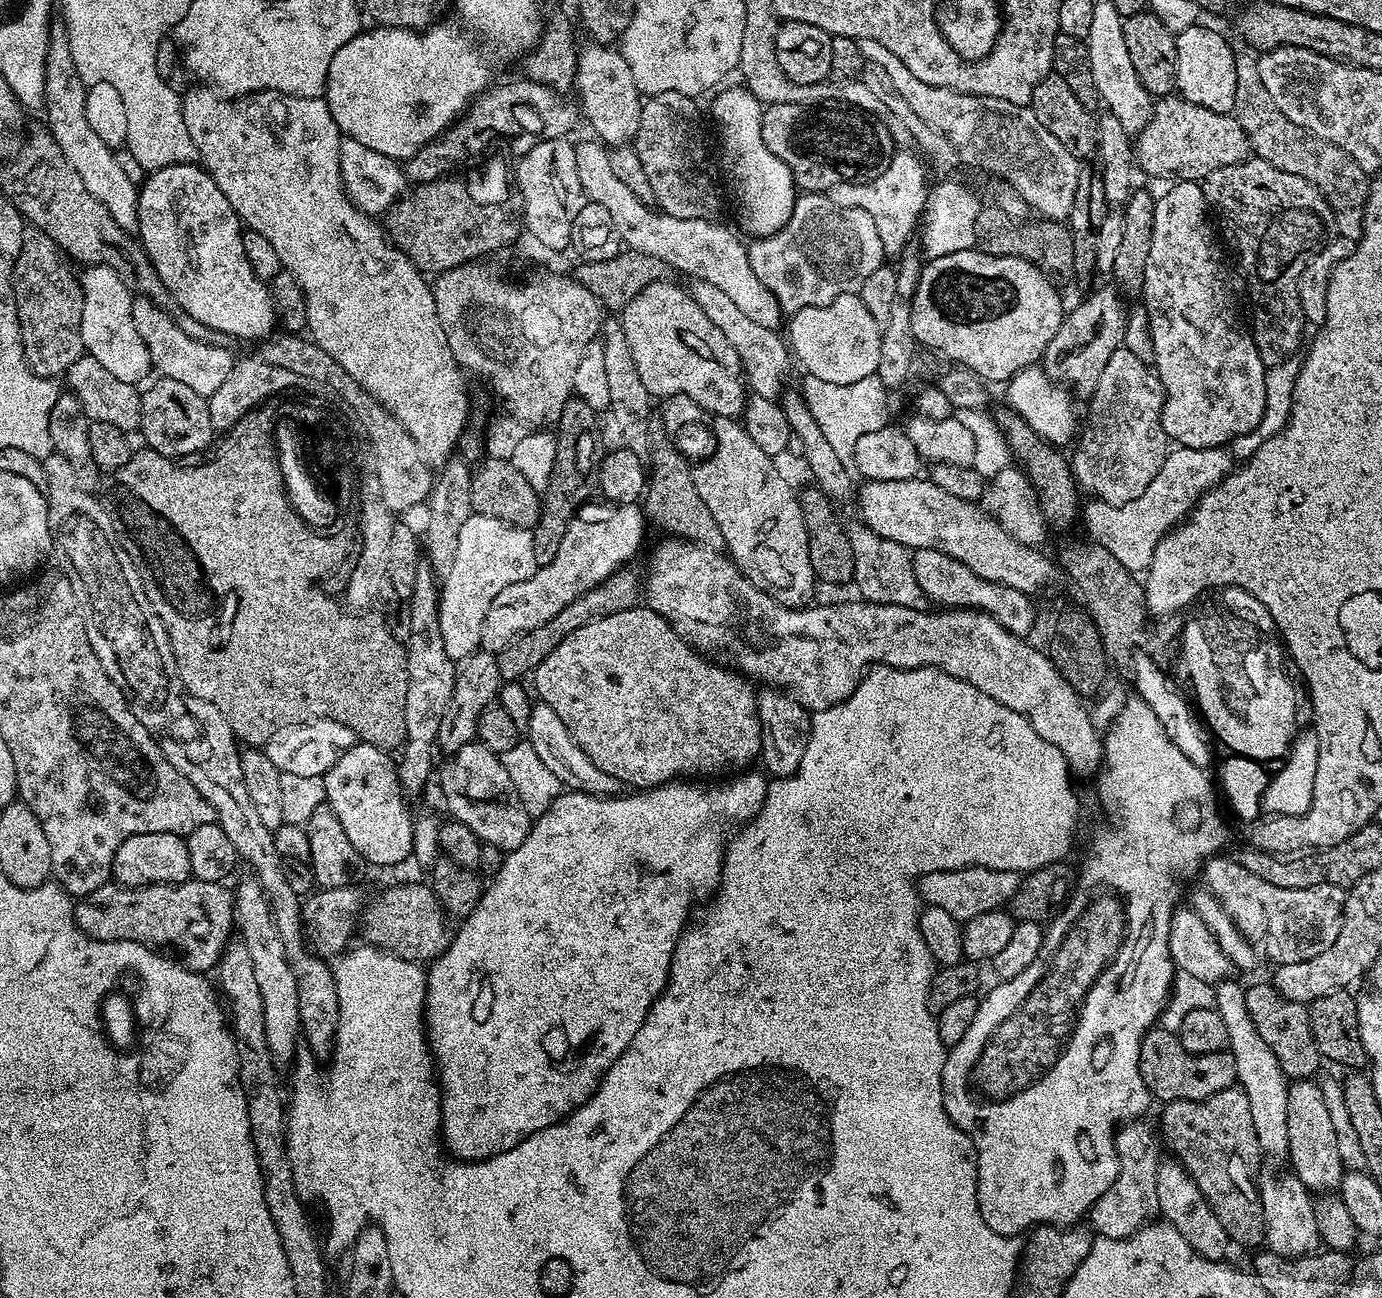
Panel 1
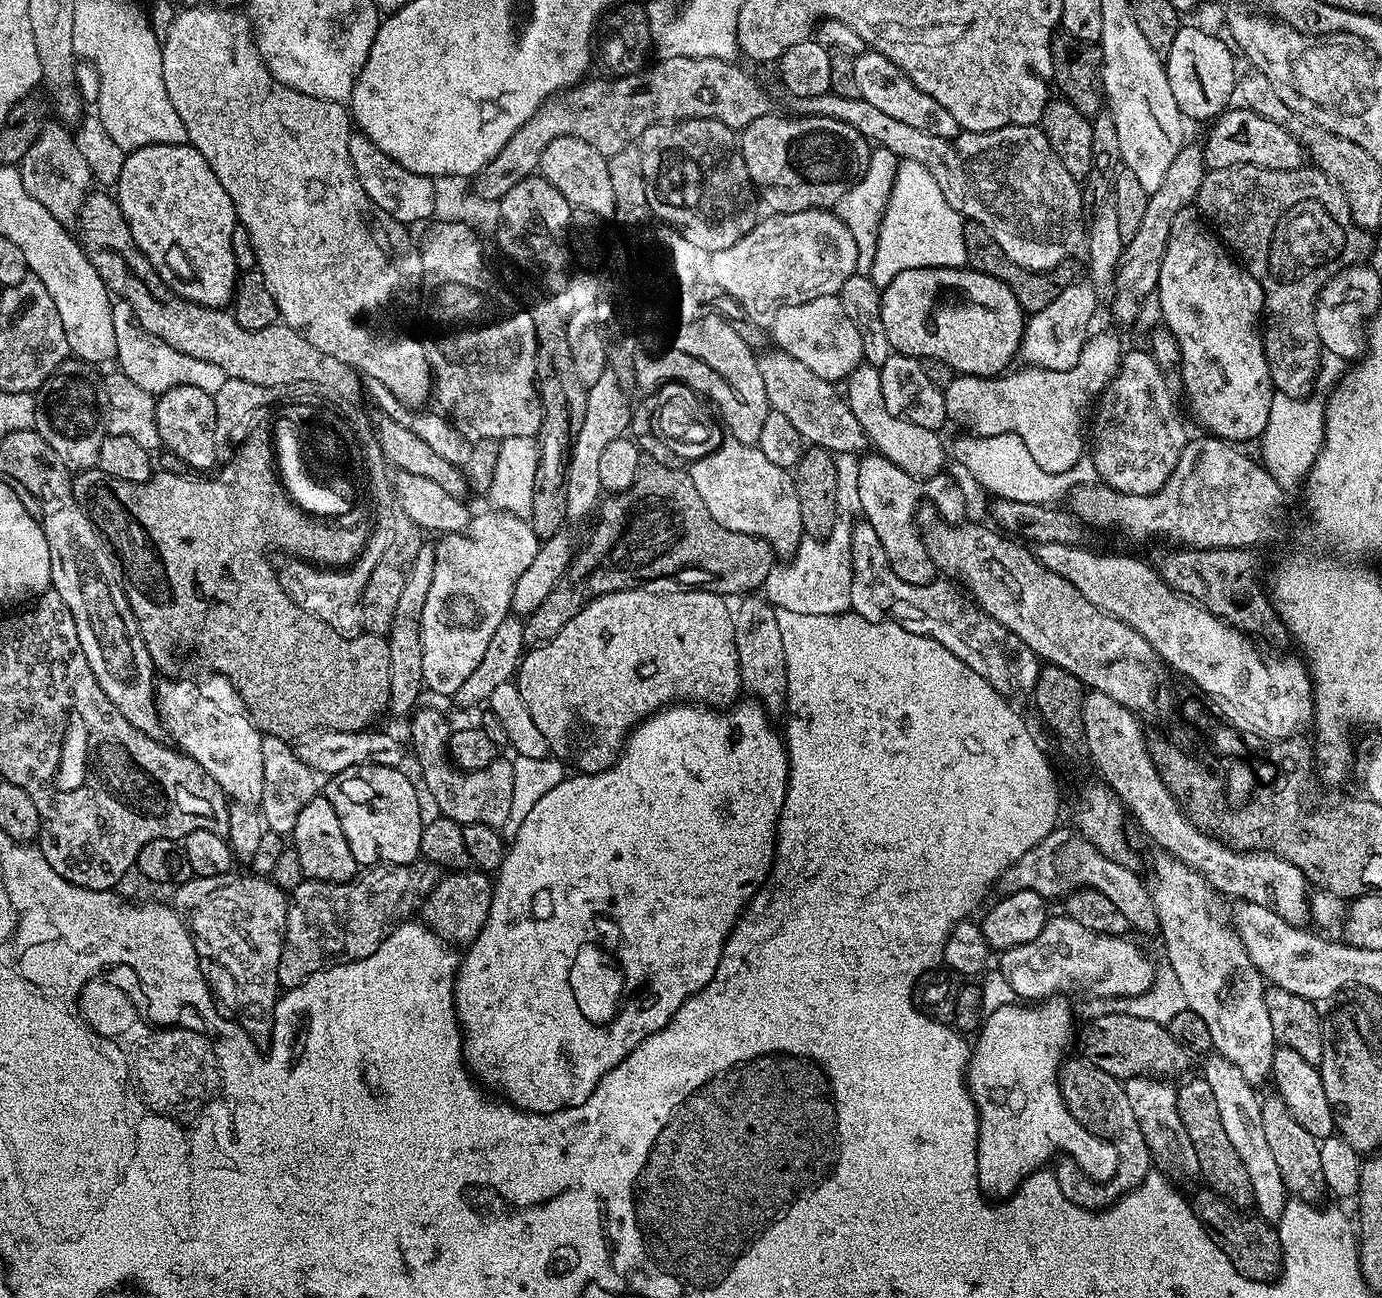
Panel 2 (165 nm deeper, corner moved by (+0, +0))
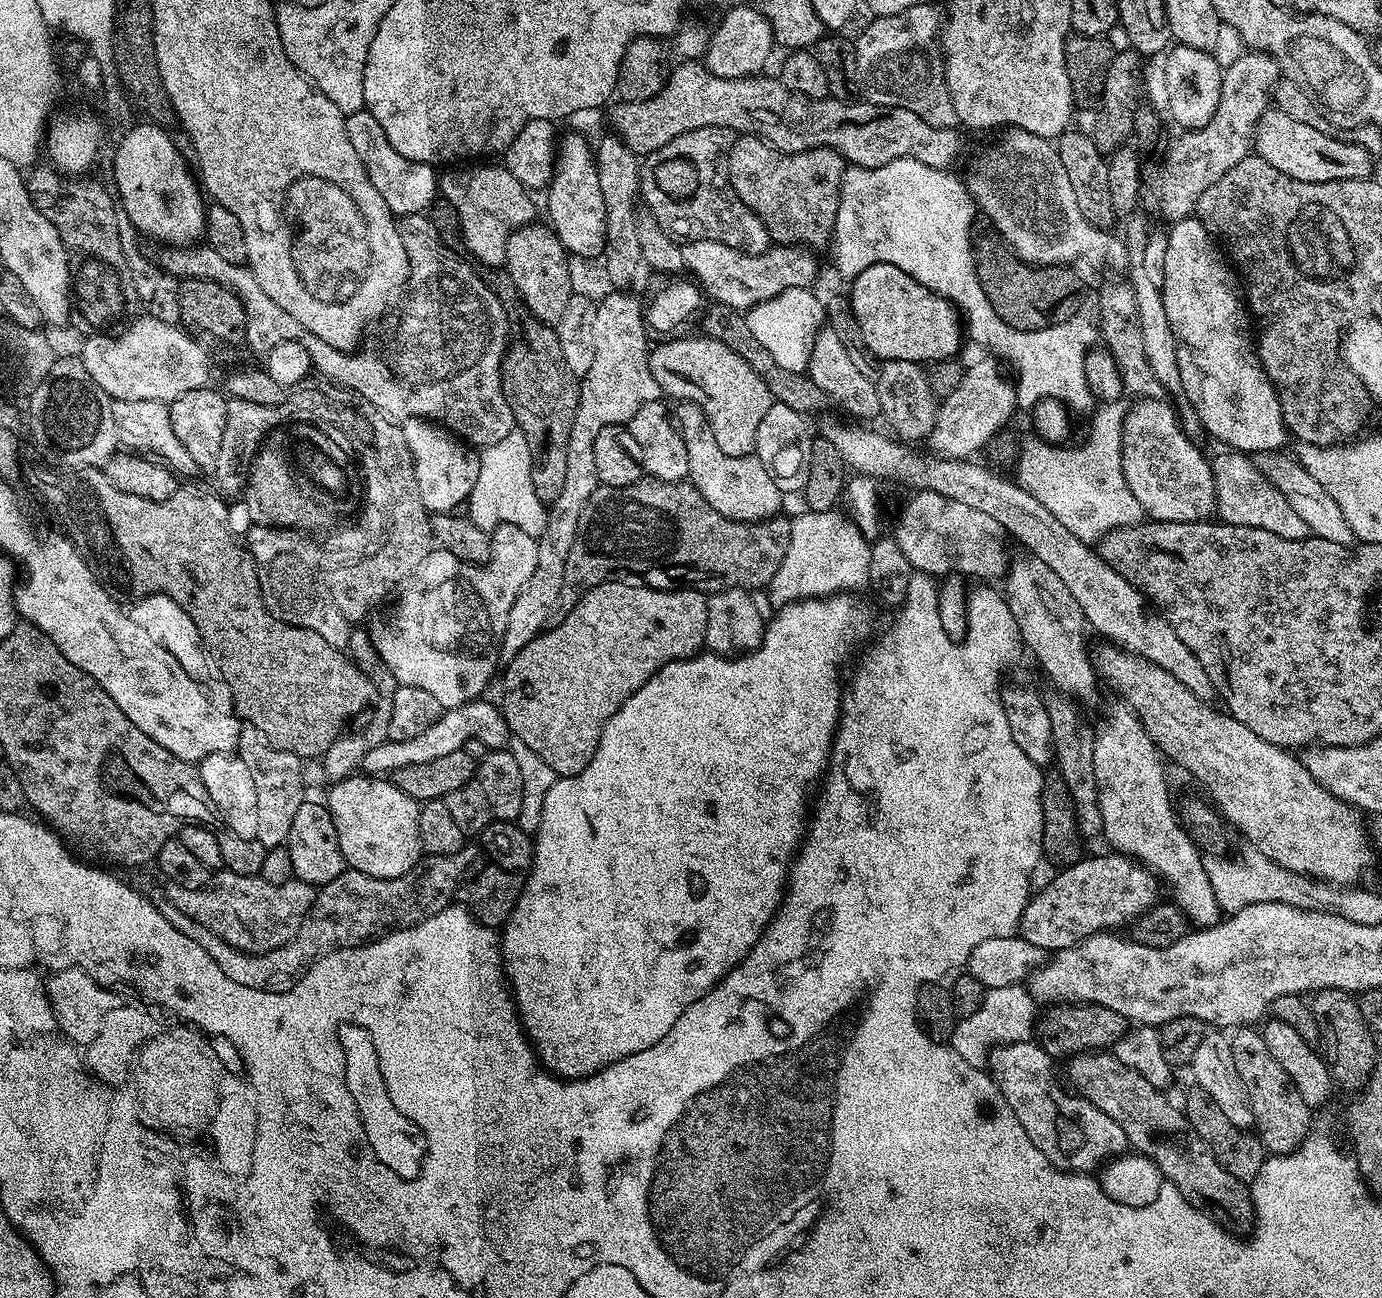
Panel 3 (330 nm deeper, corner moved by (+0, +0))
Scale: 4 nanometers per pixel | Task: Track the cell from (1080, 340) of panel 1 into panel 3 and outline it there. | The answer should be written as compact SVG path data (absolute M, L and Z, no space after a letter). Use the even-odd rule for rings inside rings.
M1245 50L1237 60L1227 64L1221 71L1218 107L1214 110L1214 118L1210 118L1210 122L1206 122L1206 126L1201 128L1181 131L1181 136L1168 148L1168 158L1160 180L1160 212L1168 222L1184 220L1193 215L1198 206L1198 198L1202 198L1202 190L1214 186L1214 182L1218 182L1218 178L1222 178L1226 170L1234 170L1234 166L1238 166L1242 158L1250 155L1254 148L1256 127L1262 114L1270 106L1270 97L1281 76L1276 58L1255 50Z

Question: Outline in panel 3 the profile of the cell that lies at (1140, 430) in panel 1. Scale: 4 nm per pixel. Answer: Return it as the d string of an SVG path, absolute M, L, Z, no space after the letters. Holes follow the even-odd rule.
M1140 398L1129 407L1125 416L1124 433L1121 438L1121 466L1125 472L1126 484L1141 503L1143 511L1152 520L1166 522L1190 522L1208 520L1216 507L1216 487L1212 478L1211 463L1191 444L1176 410L1163 399Z

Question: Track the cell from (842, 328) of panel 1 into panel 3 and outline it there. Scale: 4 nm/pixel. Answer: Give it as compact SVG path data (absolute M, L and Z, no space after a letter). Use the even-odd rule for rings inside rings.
M791 288L782 290L767 300L758 300L747 309L746 319L750 326L750 334L766 346L766 351L774 357L774 362L782 366L782 370L807 373L808 363L816 336L826 320L826 308L815 296L812 288Z

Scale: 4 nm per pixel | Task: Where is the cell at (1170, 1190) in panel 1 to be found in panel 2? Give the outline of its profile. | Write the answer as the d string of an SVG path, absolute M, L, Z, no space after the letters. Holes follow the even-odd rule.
M1151 1074L1135 1076L1123 1081L1123 1085L1130 1106L1134 1106L1134 1118L1138 1118L1138 1130L1142 1130L1142 1138L1146 1138L1153 1165L1165 1174L1185 1172L1195 1177L1200 1170L1198 1154L1194 1154L1190 1134L1186 1134L1186 1126L1182 1126L1182 1117L1178 1114L1177 1085Z

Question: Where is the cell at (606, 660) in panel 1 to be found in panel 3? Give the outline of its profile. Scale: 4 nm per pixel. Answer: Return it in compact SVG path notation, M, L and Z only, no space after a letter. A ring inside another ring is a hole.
M613 578L604 584L594 586L576 603L574 610L570 610L570 614L566 614L562 626L554 626L541 632L526 646L522 646L522 650L518 650L514 659L507 661L505 668L508 669L504 672L502 711L504 720L508 723L509 733L515 739L526 742L526 746L530 746L530 750L534 750L534 754L538 754L538 758L544 759L550 765L550 770L554 770L557 777L573 776L586 770L590 758L594 758L594 754L598 750L606 722L610 722L610 718L614 718L614 714L623 706L626 698L630 698L630 694L637 692L651 676L655 676L662 665L669 664L671 660L687 660L688 657L697 655L705 647L704 635L706 634L706 614L708 613L708 596L705 593L698 592L691 586L676 586L671 590L665 590L659 586L624 583L628 582L620 578Z

